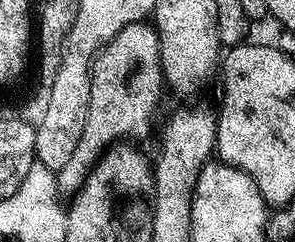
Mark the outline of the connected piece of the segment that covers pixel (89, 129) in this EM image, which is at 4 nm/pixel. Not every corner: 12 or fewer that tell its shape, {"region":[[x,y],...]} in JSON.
{"region":[[128,24],[90,67],[84,132],[57,193],[77,194],[103,151],[149,120],[162,45]]}

